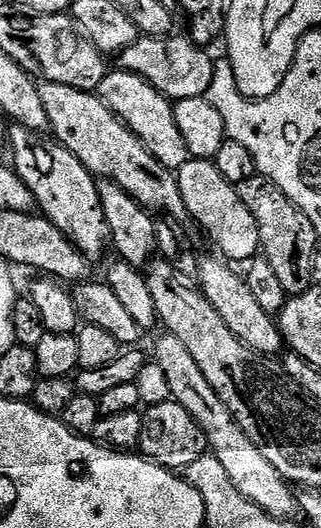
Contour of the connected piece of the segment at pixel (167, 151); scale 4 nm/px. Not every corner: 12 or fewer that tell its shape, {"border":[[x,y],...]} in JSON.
{"border":[[111,69],[97,93],[169,170],[191,161],[174,102]]}

